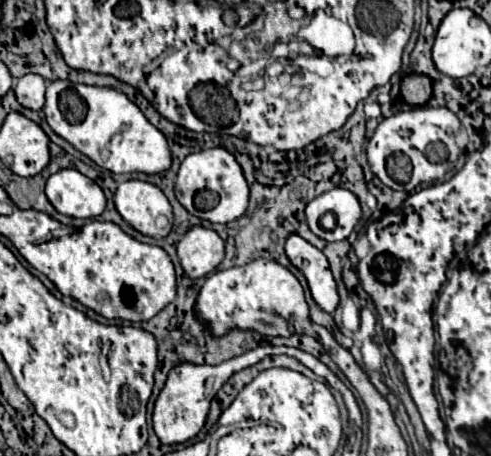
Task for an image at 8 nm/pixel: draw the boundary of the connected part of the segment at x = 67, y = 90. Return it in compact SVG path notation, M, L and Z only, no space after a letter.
M51 81L45 93L45 119L49 127L111 173L157 175L171 169L171 151L165 135L153 127L127 95L109 87L77 85L71 81Z

